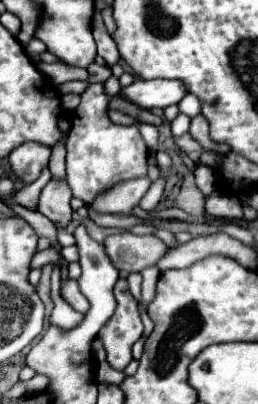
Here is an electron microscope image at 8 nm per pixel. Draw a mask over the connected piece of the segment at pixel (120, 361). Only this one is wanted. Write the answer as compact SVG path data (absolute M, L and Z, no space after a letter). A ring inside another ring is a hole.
M119 278L115 284L117 310L109 324L101 328L99 338L107 350L107 362L115 370L123 370L133 358L131 348L143 334L143 322L137 310L137 300L131 296L127 280Z

